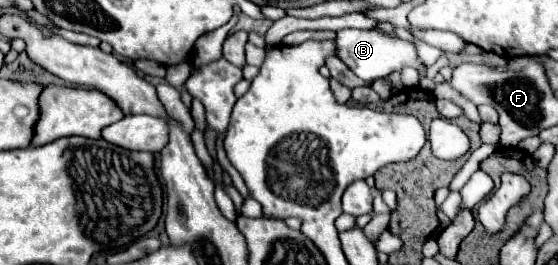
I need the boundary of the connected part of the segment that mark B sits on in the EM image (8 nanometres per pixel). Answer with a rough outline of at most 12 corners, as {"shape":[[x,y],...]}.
{"shape":[[340,30],[336,56],[364,82],[412,66],[414,44],[376,30]]}

